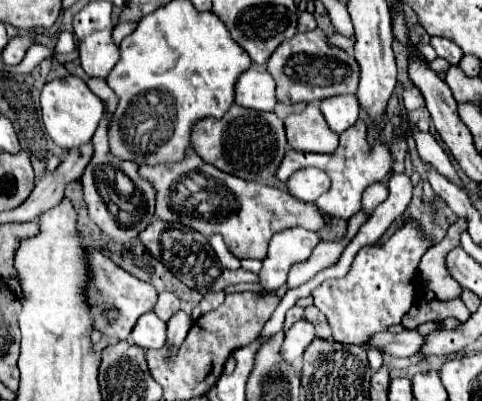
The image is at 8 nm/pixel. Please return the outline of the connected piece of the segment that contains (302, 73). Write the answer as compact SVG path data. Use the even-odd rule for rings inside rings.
M320 28L312 32L296 32L294 38L282 42L282 46L270 56L266 70L276 80L276 98L282 104L310 104L338 94L356 94L360 76L358 62L344 50L330 46Z

